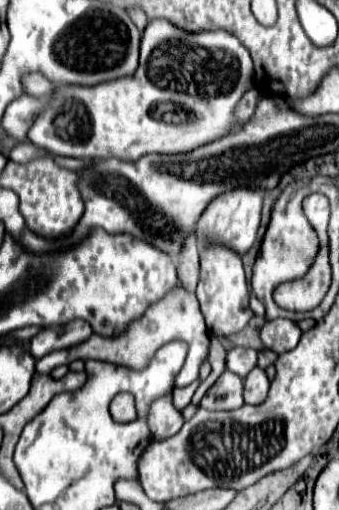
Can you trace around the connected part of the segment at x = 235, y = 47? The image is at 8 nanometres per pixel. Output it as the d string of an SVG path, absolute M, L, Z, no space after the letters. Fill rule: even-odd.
M154 19L148 21L142 33L140 67L134 75L94 87L60 85L54 95L54 105L34 121L28 131L28 139L48 153L92 161L116 157L120 161L134 163L146 153L188 153L242 127L234 117L234 107L252 87L252 77L254 65L250 51L232 33L226 33L224 29L190 33L174 27L166 19Z

